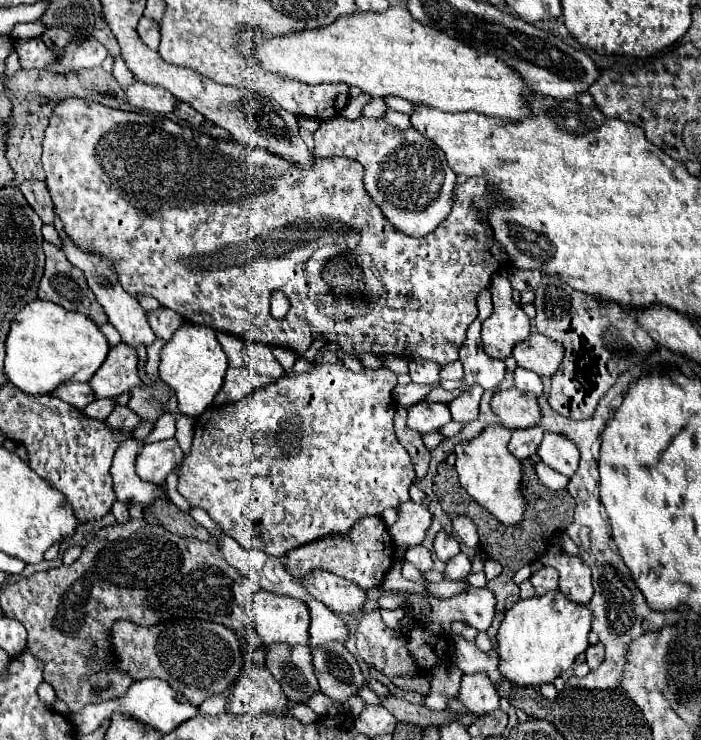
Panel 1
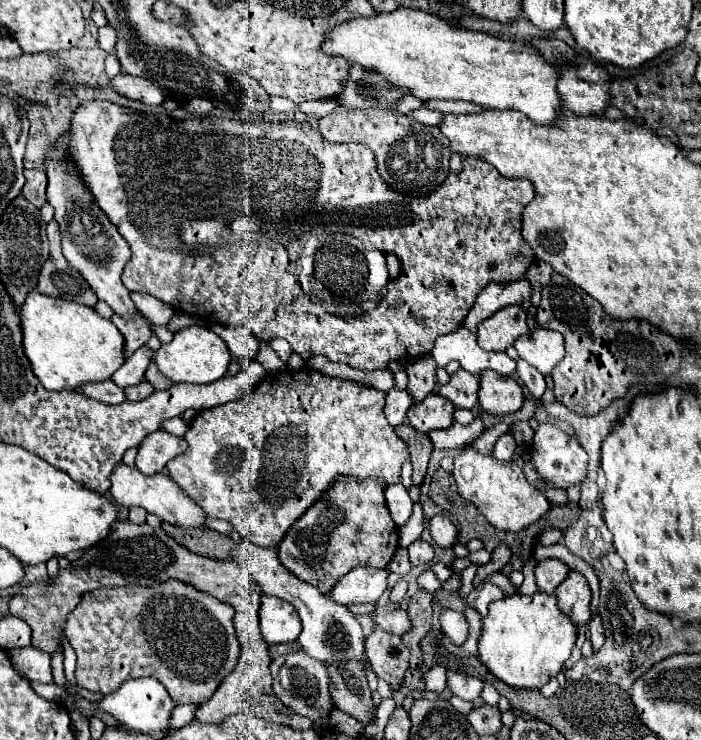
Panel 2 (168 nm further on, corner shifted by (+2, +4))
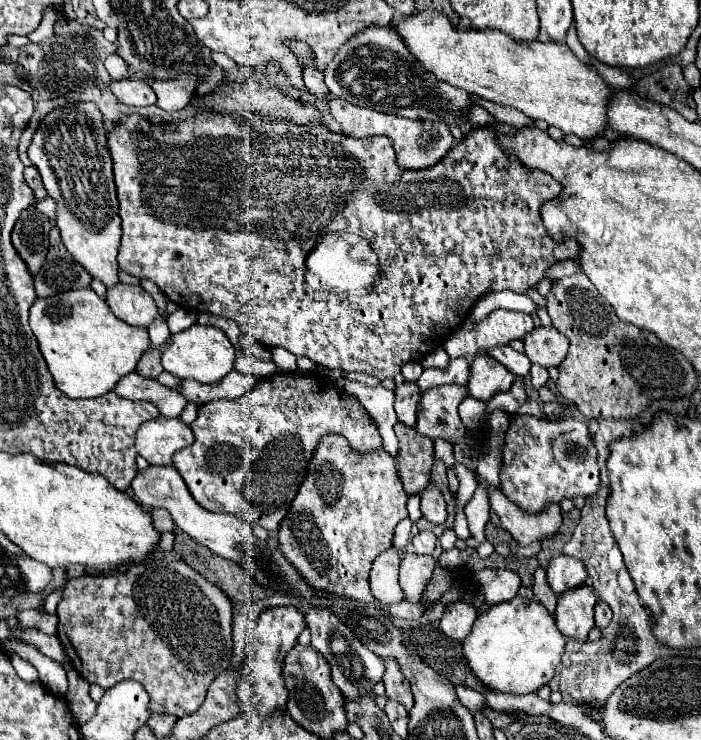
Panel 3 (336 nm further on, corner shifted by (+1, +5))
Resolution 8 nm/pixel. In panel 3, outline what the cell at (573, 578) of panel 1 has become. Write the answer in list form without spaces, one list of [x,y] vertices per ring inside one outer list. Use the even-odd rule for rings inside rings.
[[[589,586],[563,592],[557,600],[557,610],[555,610],[555,622],[559,632],[571,640],[587,642],[587,636],[595,626],[593,620],[595,602],[597,598]]]

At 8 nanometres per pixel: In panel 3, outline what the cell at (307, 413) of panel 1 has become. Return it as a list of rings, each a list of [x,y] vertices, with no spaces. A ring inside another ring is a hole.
[[[311,372],[271,374],[261,378],[255,388],[251,388],[239,400],[211,400],[199,408],[195,422],[191,422],[191,430],[195,434],[195,442],[173,456],[173,464],[183,476],[191,496],[205,510],[235,514],[271,532],[279,528],[279,522],[287,514],[321,436],[327,432],[343,434],[351,448],[359,452],[373,450],[381,444],[381,434],[375,420],[365,412],[365,408],[361,408],[357,398],[341,392],[325,376]]]

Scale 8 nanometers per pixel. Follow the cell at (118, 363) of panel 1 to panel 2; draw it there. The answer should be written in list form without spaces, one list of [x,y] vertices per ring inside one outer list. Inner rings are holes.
[[[114,315],[112,323],[118,327],[118,331],[124,337],[124,355],[126,357],[130,357],[138,347],[142,347],[152,337],[152,331],[142,317],[134,317],[134,319],[126,321],[126,319]]]

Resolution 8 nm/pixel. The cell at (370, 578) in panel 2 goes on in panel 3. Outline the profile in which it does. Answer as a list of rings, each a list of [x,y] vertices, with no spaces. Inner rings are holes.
[[[393,546],[373,562],[369,586],[375,600],[381,604],[395,604],[405,600],[405,594],[399,586],[399,562],[401,554]]]

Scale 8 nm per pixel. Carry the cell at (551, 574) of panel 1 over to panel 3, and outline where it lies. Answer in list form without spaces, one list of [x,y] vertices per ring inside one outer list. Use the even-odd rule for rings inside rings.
[[[559,554],[551,560],[551,564],[547,568],[547,578],[549,578],[553,592],[563,594],[567,590],[585,586],[589,574],[587,574],[585,564],[581,564],[581,560]]]

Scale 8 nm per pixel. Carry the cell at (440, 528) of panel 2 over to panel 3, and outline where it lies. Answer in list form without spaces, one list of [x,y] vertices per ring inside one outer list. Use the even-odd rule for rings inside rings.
[[[433,482],[421,492],[421,512],[433,524],[443,524],[447,520],[447,508],[445,508],[443,494],[439,488],[433,486]]]

